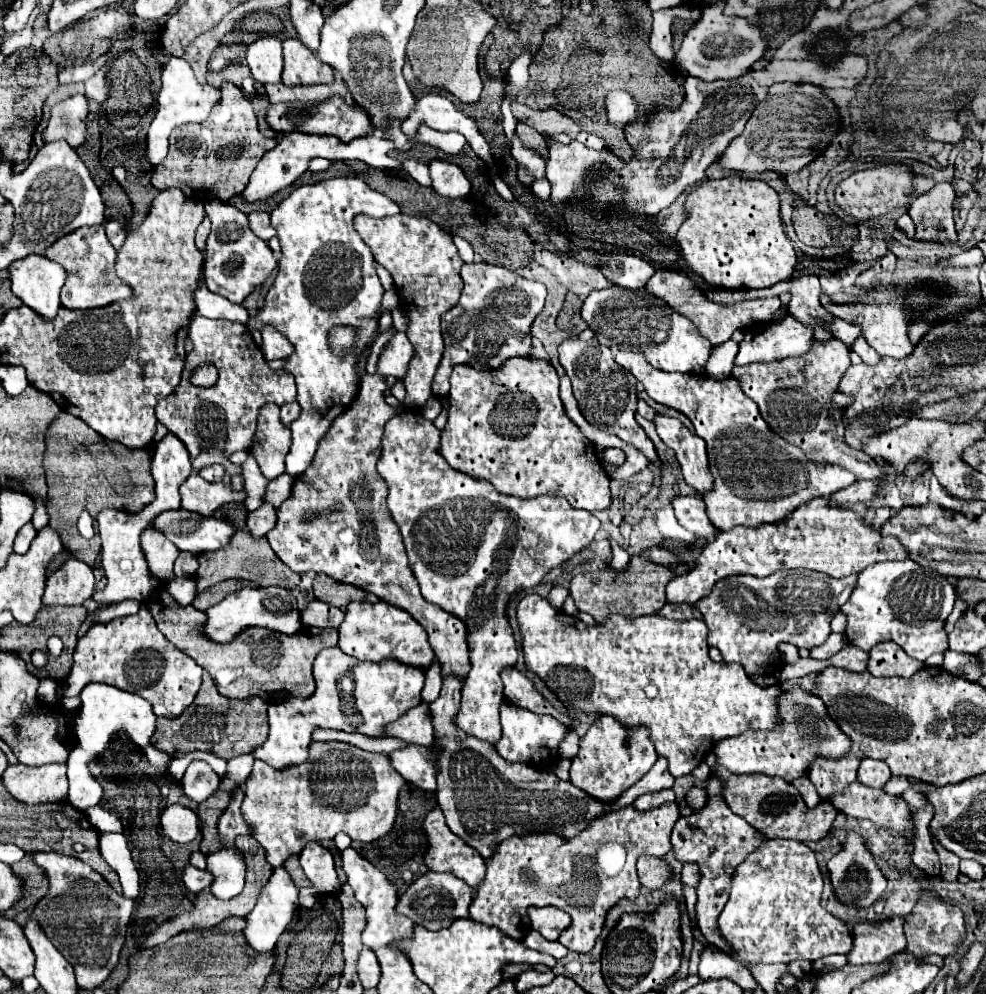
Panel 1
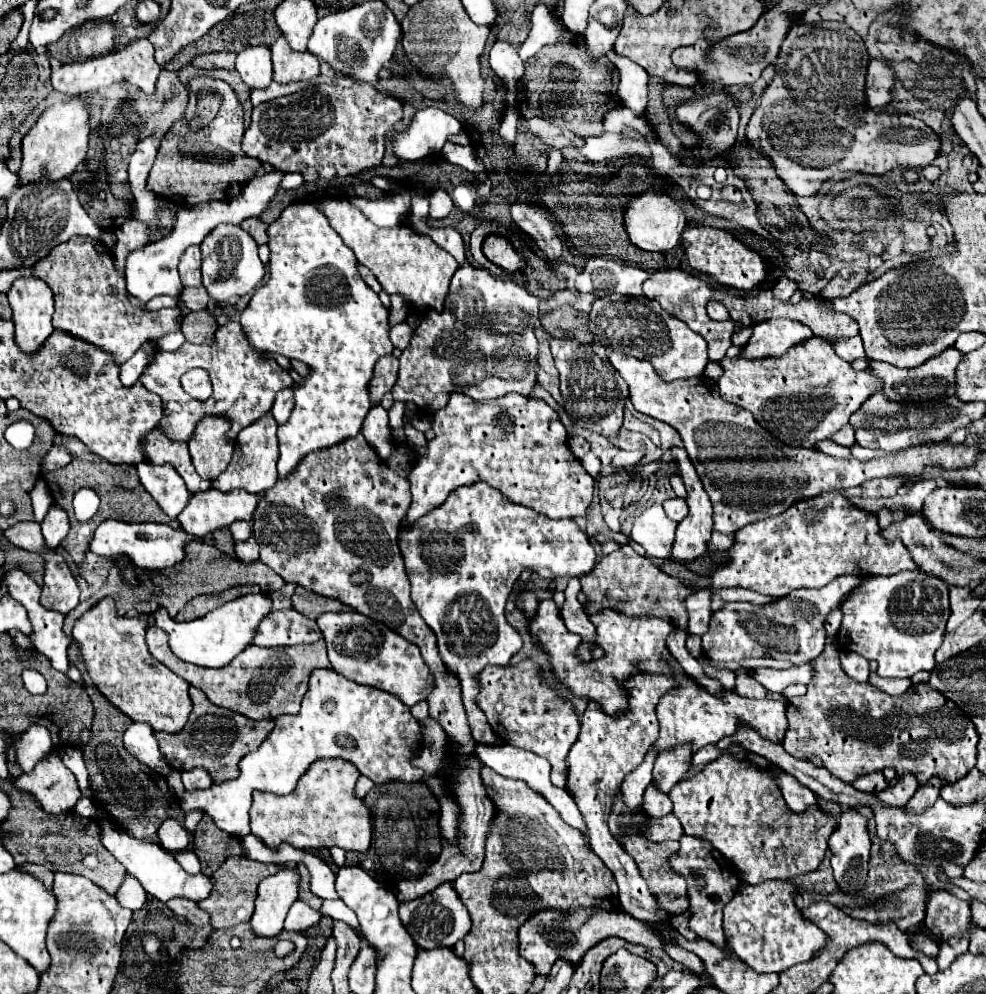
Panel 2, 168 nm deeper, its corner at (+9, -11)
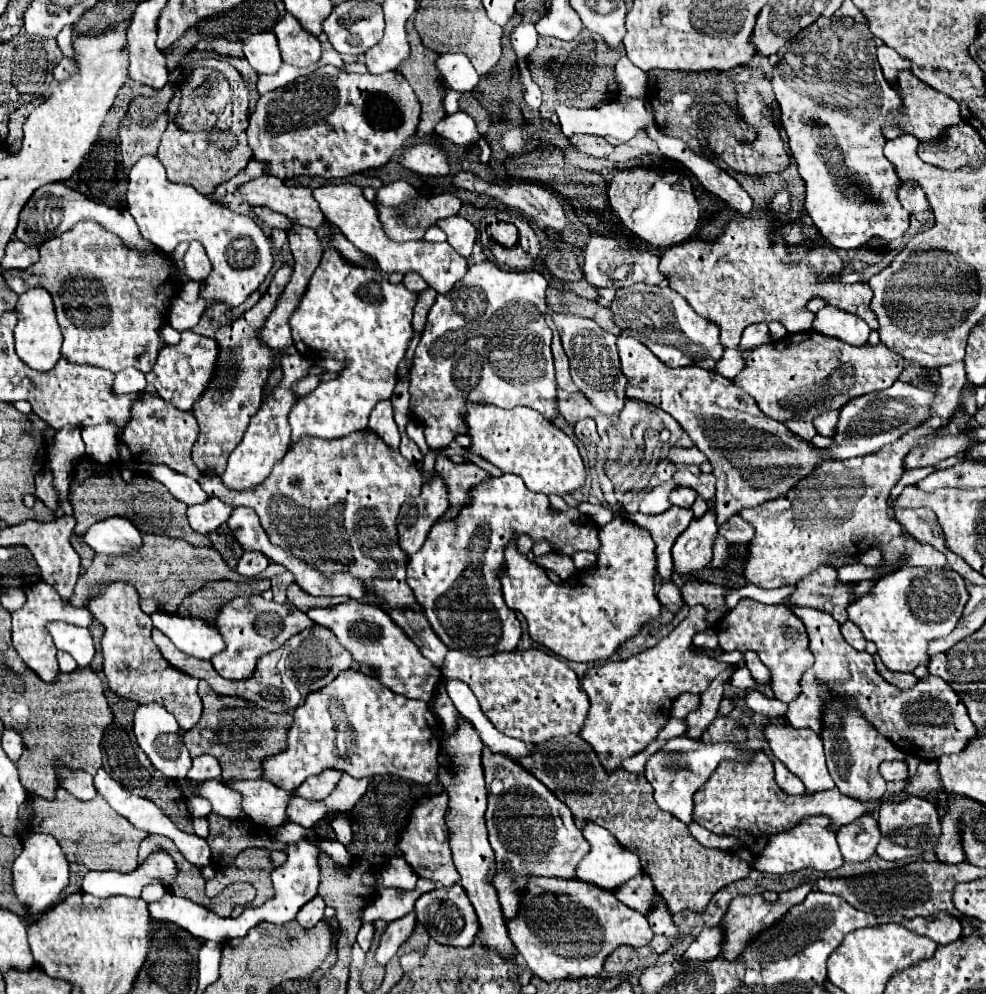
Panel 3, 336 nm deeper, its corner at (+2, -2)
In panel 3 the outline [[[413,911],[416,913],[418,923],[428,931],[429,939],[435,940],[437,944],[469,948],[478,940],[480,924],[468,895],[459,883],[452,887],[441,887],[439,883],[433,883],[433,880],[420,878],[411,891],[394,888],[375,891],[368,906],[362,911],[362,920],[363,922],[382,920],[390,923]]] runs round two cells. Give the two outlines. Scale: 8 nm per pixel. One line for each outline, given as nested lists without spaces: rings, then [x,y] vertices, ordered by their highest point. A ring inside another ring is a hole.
[[[420,878],[411,891],[400,891],[394,888],[375,891],[368,906],[362,911],[362,920],[363,922],[382,920],[387,923],[399,920],[414,911],[416,900],[420,896],[439,886],[439,883],[433,883],[433,880]]]
[[[459,883],[452,887],[439,886],[435,890],[426,892],[416,900],[414,911],[418,923],[428,931],[429,939],[435,940],[437,944],[469,948],[478,940],[480,924],[468,895]]]

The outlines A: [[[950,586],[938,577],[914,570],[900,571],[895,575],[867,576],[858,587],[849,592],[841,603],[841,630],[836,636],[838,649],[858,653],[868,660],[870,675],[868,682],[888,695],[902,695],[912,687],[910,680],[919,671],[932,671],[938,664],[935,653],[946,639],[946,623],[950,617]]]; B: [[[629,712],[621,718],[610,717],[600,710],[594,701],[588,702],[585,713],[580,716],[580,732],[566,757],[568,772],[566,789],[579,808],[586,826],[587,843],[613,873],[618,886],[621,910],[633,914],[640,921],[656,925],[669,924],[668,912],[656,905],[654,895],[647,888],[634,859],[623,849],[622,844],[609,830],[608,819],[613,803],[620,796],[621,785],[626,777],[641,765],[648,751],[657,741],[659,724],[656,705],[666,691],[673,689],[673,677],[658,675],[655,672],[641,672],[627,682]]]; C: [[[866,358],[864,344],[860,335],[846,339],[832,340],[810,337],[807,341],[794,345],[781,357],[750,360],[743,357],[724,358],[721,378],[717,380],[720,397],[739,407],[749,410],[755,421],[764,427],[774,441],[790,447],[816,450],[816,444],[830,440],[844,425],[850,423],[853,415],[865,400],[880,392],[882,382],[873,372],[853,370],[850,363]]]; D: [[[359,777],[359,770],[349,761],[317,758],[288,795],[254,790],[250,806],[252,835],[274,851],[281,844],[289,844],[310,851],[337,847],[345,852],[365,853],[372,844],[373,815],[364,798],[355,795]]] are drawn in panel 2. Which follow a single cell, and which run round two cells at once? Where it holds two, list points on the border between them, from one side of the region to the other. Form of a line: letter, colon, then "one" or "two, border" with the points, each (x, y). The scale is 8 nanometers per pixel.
A: two, border (868, 662), (873, 659), (877, 663), (878, 673), (883, 677), (909, 678)
B: one
C: two, border (831, 341), (832, 348), (849, 364)
D: one

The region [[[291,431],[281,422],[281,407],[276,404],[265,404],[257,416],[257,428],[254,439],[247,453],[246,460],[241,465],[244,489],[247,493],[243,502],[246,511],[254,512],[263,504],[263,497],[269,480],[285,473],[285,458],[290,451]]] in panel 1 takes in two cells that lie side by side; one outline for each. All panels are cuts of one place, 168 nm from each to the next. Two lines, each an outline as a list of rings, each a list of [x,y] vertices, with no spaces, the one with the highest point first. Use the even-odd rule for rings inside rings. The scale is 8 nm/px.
[[[265,404],[257,416],[257,428],[248,453],[256,459],[266,480],[285,473],[285,458],[290,451],[291,431],[281,422],[281,407]]]
[[[247,453],[246,460],[241,465],[241,469],[241,476],[244,478],[244,489],[247,493],[243,506],[248,513],[254,512],[254,510],[263,504],[263,497],[269,480],[266,480],[266,478],[262,476],[256,459],[250,453]]]

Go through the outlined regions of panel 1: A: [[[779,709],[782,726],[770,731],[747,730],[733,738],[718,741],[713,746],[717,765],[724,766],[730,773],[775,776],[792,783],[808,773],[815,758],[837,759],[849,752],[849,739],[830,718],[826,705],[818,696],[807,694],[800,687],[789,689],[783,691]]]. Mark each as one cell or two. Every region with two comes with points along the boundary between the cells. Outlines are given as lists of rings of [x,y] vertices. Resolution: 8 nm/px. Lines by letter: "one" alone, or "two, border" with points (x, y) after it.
A: one

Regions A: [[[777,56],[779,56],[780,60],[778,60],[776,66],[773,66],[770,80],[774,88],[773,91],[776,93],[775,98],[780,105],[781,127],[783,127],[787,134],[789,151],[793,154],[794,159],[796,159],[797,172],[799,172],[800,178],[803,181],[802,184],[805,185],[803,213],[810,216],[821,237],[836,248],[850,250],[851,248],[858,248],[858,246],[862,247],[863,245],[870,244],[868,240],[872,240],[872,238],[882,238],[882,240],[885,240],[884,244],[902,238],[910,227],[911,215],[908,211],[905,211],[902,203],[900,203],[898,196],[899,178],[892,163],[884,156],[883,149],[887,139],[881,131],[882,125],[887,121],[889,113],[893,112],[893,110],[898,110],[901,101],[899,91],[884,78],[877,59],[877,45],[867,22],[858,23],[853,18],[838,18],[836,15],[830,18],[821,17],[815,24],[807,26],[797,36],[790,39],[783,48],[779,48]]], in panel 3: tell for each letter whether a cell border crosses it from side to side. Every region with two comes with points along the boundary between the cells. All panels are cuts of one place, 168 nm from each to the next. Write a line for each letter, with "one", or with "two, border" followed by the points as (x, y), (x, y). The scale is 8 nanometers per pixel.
A: one

